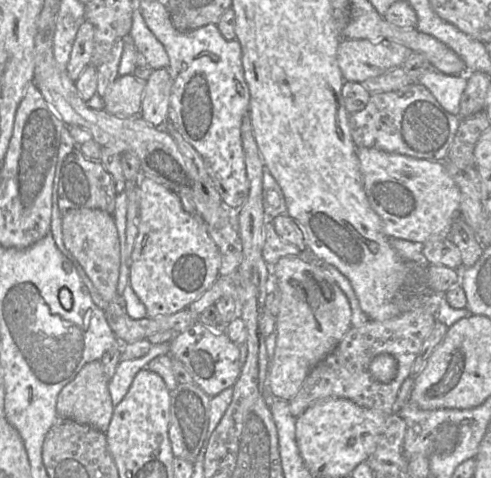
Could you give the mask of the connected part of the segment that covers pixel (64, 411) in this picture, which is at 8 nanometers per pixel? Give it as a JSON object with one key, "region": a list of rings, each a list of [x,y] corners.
{"region":[[[101,360],[85,364],[77,375],[66,384],[57,397],[56,411],[59,418],[72,419],[82,425],[89,425],[106,432],[114,410]]]}

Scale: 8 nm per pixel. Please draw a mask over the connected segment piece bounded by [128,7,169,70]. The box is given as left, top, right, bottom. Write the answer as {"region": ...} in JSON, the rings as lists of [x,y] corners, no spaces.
{"region":[[[136,7],[133,11],[132,27],[128,39],[134,43],[150,68],[153,70],[168,68],[168,54],[162,43],[147,27],[140,7]]]}

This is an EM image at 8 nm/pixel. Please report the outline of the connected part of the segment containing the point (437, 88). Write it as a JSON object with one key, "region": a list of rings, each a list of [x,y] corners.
{"region":[[[430,67],[418,79],[450,114],[458,115],[460,99],[467,86],[467,75],[447,75]]]}

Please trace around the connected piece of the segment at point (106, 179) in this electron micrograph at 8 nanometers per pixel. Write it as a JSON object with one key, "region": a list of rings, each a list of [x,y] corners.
{"region":[[[77,146],[65,159],[58,190],[58,205],[64,216],[74,209],[99,209],[113,215],[117,192],[112,176],[105,170],[101,161],[87,158]]]}

